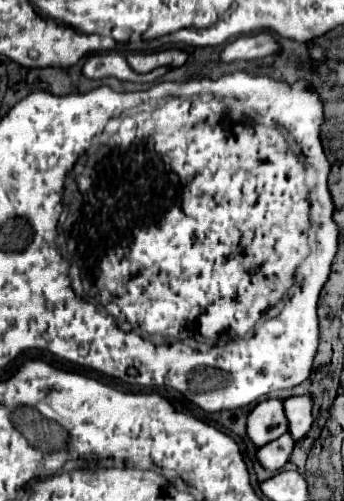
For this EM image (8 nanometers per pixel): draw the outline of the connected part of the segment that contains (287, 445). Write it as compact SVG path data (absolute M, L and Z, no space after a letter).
M282 435L280 439L272 441L270 445L264 445L258 449L258 461L270 471L280 471L288 463L294 445L296 445L296 441L292 437Z

